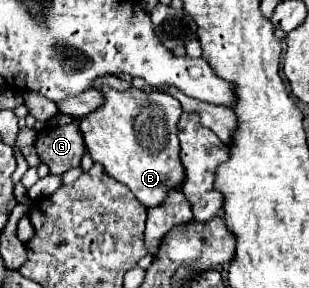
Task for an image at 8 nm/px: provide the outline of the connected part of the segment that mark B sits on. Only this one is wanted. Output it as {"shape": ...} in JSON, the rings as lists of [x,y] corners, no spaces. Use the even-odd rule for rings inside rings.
{"shape":[[[103,88],[101,92],[105,94],[105,106],[81,118],[81,132],[93,162],[101,162],[105,174],[125,184],[145,208],[151,210],[161,206],[165,198],[173,190],[179,190],[185,180],[185,168],[179,158],[179,138],[177,138],[177,120],[183,112],[179,100],[175,100],[171,94],[165,92],[143,92],[137,88],[125,92]]]}

